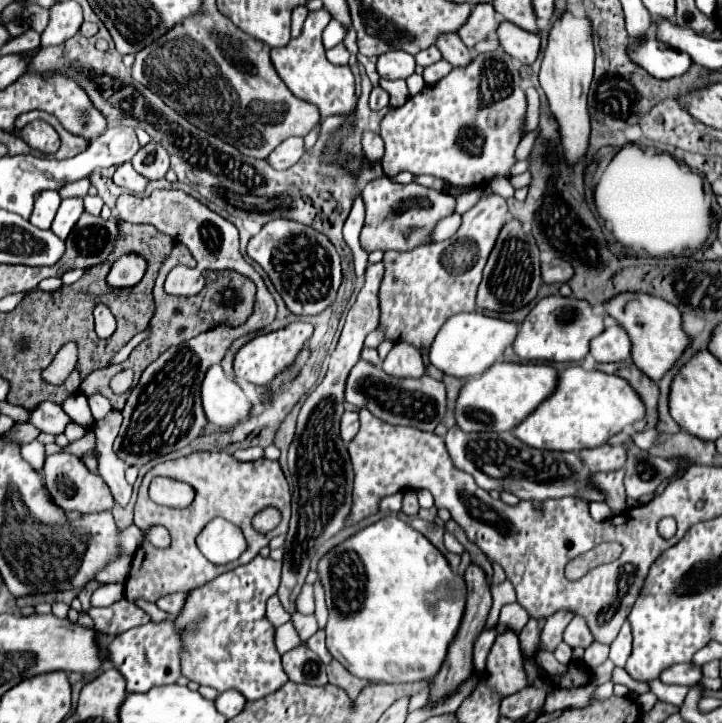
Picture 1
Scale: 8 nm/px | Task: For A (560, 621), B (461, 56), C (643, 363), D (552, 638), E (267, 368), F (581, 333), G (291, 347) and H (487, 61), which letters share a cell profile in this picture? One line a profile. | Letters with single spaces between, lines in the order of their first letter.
A D
B
C
E G
F
H

